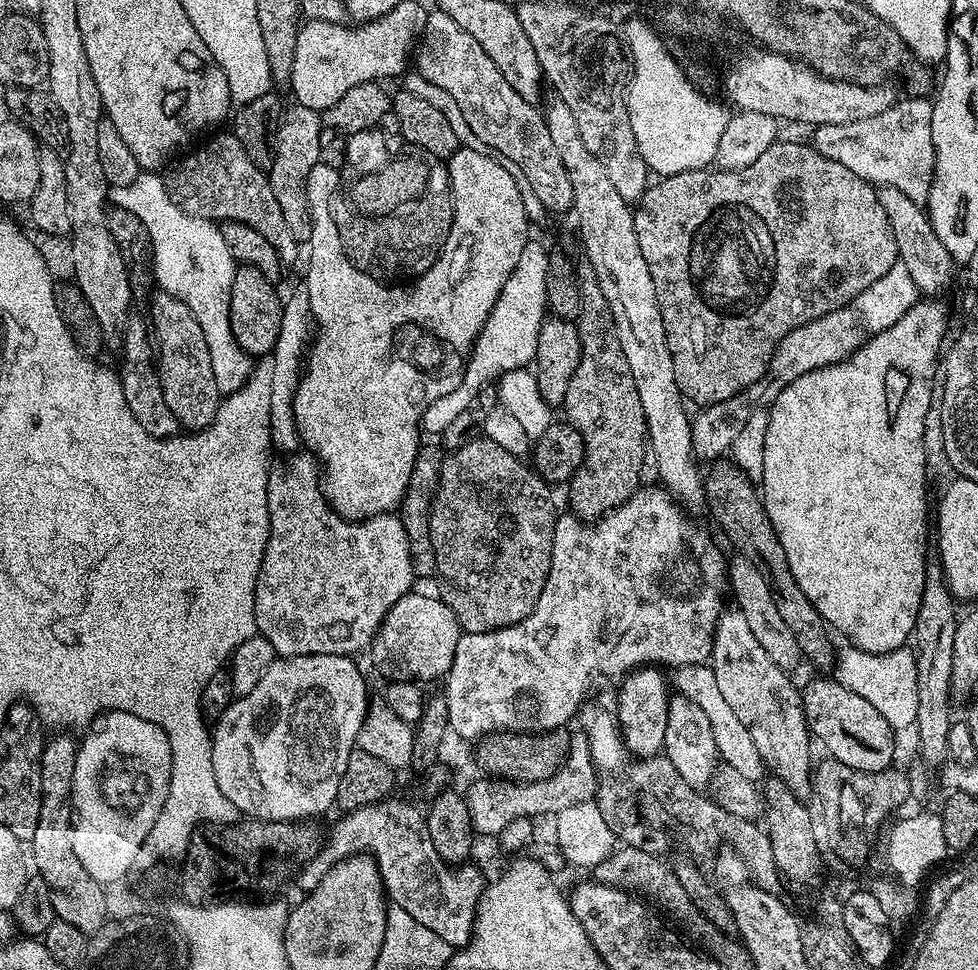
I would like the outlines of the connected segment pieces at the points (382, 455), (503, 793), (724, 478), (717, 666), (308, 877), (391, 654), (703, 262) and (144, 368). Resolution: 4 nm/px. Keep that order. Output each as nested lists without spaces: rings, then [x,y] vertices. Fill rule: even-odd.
[[[460,147],[457,152],[446,160],[448,166],[448,180],[452,184],[452,225],[450,234],[446,238],[440,257],[422,275],[415,277],[411,282],[403,286],[389,286],[358,270],[352,265],[348,252],[344,248],[344,236],[332,217],[328,207],[332,204],[332,195],[336,192],[338,172],[328,172],[331,163],[321,162],[310,170],[310,178],[306,186],[308,205],[312,215],[312,233],[306,242],[307,247],[312,247],[308,252],[308,297],[310,298],[310,316],[314,321],[314,340],[316,345],[309,347],[306,352],[306,371],[301,375],[300,384],[296,387],[296,393],[292,395],[292,414],[296,422],[296,431],[302,441],[303,447],[311,455],[315,456],[322,465],[322,487],[324,496],[337,514],[345,520],[367,520],[374,516],[382,516],[399,509],[404,500],[404,495],[410,482],[410,470],[414,470],[414,462],[418,450],[422,447],[422,428],[424,411],[432,407],[432,403],[438,398],[458,390],[458,386],[464,377],[464,368],[468,364],[468,357],[472,354],[472,348],[476,344],[478,334],[482,326],[486,326],[486,318],[490,318],[490,310],[494,310],[494,302],[498,302],[498,294],[502,294],[502,286],[506,286],[506,278],[514,274],[514,266],[518,266],[518,258],[522,258],[522,250],[530,242],[528,229],[530,223],[523,209],[522,194],[518,192],[518,182],[511,176],[506,168],[495,155],[478,153],[477,150]]]
[[[579,742],[569,743],[568,757],[564,760],[562,767],[555,772],[550,778],[539,780],[538,782],[530,782],[522,784],[513,782],[505,778],[497,779],[493,782],[491,779],[480,780],[473,786],[469,792],[466,792],[468,801],[468,809],[470,810],[470,818],[472,819],[472,831],[484,836],[499,837],[500,831],[510,822],[514,822],[514,818],[522,818],[523,816],[531,816],[539,818],[539,816],[551,817],[553,814],[566,810],[566,806],[578,806],[579,804],[589,803],[596,794],[596,766],[591,758],[591,750],[588,749],[587,743]]]
[[[716,462],[709,468],[712,469],[709,472],[707,469],[704,476],[706,508],[712,511],[712,516],[720,523],[721,530],[728,532],[728,540],[736,547],[735,551],[739,555],[746,556],[753,562],[759,561],[761,565],[776,564],[772,568],[772,576],[770,572],[770,584],[774,589],[778,614],[782,614],[786,626],[790,626],[790,630],[795,634],[801,657],[820,668],[826,667],[827,664],[829,667],[834,660],[834,647],[832,648],[831,642],[828,641],[829,629],[818,610],[794,582],[788,561],[784,559],[782,542],[778,542],[778,534],[774,534],[774,526],[766,514],[757,485],[749,480],[741,468],[731,462]]]
[[[735,606],[725,607],[716,620],[716,631],[712,633],[712,655],[710,665],[719,685],[719,693],[726,698],[726,703],[734,710],[735,717],[746,726],[753,738],[753,744],[758,748],[758,754],[774,775],[781,779],[801,798],[807,797],[814,788],[814,759],[812,748],[808,745],[810,733],[804,713],[804,698],[799,687],[792,685],[792,680],[785,669],[770,662],[770,654],[758,646],[758,638],[750,634],[750,625],[746,623],[746,614],[742,614]]]
[[[389,798],[381,800],[379,804],[371,804],[365,808],[355,808],[352,812],[344,812],[341,820],[333,826],[332,833],[329,836],[327,833],[320,853],[306,867],[300,869],[298,887],[305,894],[310,893],[314,890],[314,886],[318,886],[318,882],[322,882],[322,878],[326,878],[326,874],[331,868],[345,860],[347,856],[374,854],[380,877],[384,880],[387,899],[395,907],[406,910],[406,914],[410,914],[410,918],[414,918],[414,922],[422,922],[422,926],[426,926],[426,930],[434,930],[434,934],[438,934],[438,938],[442,938],[442,942],[446,942],[454,950],[465,948],[472,937],[472,927],[476,921],[476,911],[480,900],[484,897],[486,879],[484,880],[483,874],[476,868],[444,863],[438,850],[434,850],[434,842],[430,838],[425,813],[421,809],[419,812],[416,809],[419,807],[407,799],[396,799]]]
[[[418,592],[404,595],[390,608],[368,648],[375,668],[392,682],[439,681],[447,677],[462,635],[457,616],[441,597]]]
[[[781,139],[779,142],[770,145],[764,153],[758,154],[758,158],[754,158],[754,162],[750,162],[750,166],[746,166],[742,170],[734,170],[733,172],[701,170],[698,172],[683,172],[682,174],[657,179],[655,182],[649,183],[647,190],[644,191],[648,196],[648,200],[642,197],[638,201],[644,206],[644,228],[664,228],[664,260],[672,260],[672,256],[676,256],[676,248],[680,248],[680,252],[684,252],[684,244],[688,244],[688,248],[692,248],[692,280],[672,280],[672,284],[676,284],[676,292],[664,292],[662,326],[668,324],[666,342],[670,346],[670,358],[674,362],[674,378],[678,382],[678,390],[685,401],[691,402],[693,400],[696,406],[726,402],[726,398],[734,398],[734,394],[745,392],[754,382],[765,379],[766,373],[764,371],[767,368],[769,371],[770,365],[773,363],[772,355],[778,346],[778,342],[782,342],[782,338],[786,338],[786,334],[790,334],[795,328],[802,327],[806,322],[814,322],[814,318],[822,318],[834,310],[849,307],[858,298],[858,294],[862,294],[862,290],[866,290],[866,286],[878,282],[878,278],[882,278],[882,274],[886,274],[886,270],[890,270],[890,266],[898,263],[898,246],[894,242],[894,230],[890,230],[890,218],[886,214],[886,210],[882,210],[879,191],[867,180],[858,178],[858,174],[854,174],[854,170],[846,170],[846,166],[842,166],[842,162],[834,162],[834,158],[823,156],[817,148],[807,143],[804,143],[805,145],[795,144],[792,140],[783,140]]]
[[[132,318],[122,329],[124,357],[120,360],[120,368],[118,367],[118,375],[122,382],[122,394],[126,394],[126,406],[130,410],[130,414],[134,414],[134,418],[138,418],[142,430],[161,438],[174,436],[181,431],[181,427],[174,418],[170,406],[166,406],[158,368],[154,363],[154,340],[150,335],[149,325],[145,321],[144,324],[142,321]]]

